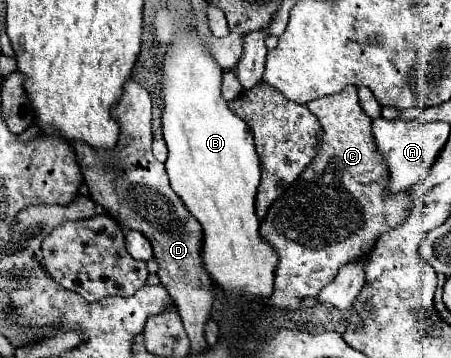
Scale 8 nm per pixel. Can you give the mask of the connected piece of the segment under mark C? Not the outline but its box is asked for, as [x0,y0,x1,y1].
[261,85,411,309]

